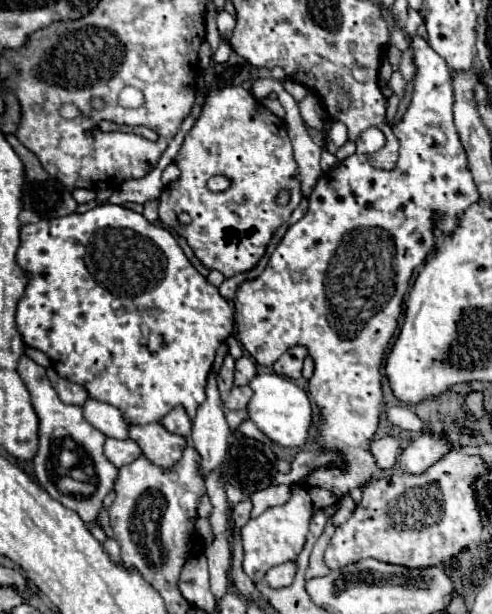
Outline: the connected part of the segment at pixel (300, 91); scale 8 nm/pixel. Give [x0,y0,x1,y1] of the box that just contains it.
[284,80,310,102]

